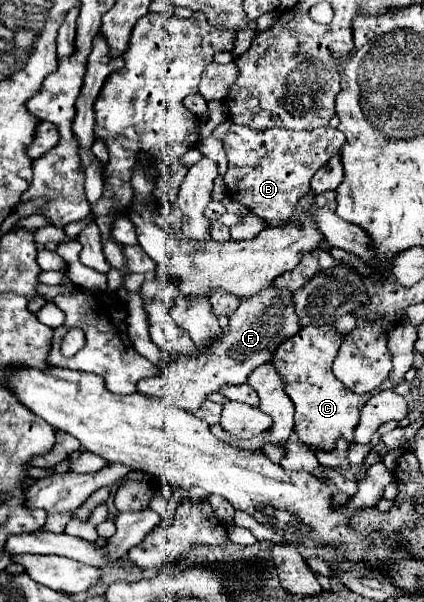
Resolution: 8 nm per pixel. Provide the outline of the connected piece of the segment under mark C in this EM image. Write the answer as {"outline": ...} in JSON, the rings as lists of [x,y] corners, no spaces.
{"outline":[[[305,326],[295,336],[287,338],[275,354],[273,366],[283,374],[287,382],[287,394],[295,404],[295,430],[303,444],[315,448],[333,448],[337,438],[353,442],[353,428],[359,422],[359,412],[371,394],[359,396],[347,390],[333,374],[331,364],[343,342],[343,334],[335,326]]]}

